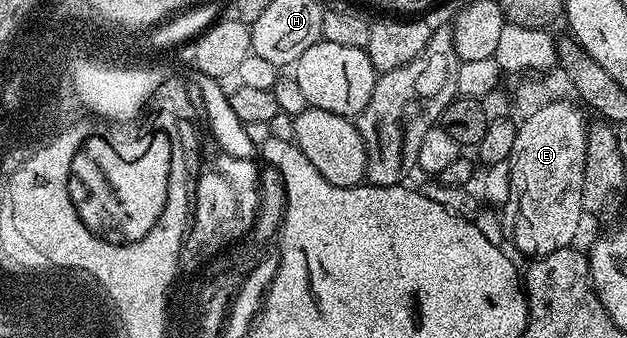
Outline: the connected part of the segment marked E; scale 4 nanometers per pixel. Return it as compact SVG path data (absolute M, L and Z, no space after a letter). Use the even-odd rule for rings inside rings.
M571 100L549 101L535 111L528 111L515 130L513 150L509 157L511 195L515 204L515 221L510 221L509 236L515 239L515 248L527 258L548 256L562 248L570 248L576 242L579 223L585 219L583 210L583 187L585 186L585 148L588 124L583 117L584 109Z

